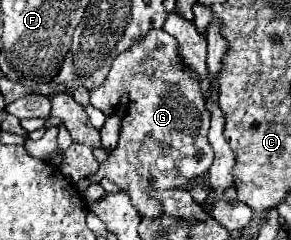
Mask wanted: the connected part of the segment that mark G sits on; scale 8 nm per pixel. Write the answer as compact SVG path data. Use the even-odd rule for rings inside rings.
M153 28L113 60L105 82L91 88L91 102L99 90L123 90L129 98L129 106L122 119L117 148L111 152L111 158L99 166L99 172L87 178L91 182L109 178L129 194L131 204L143 218L157 220L163 216L163 206L149 194L153 190L185 188L213 164L213 148L207 140L211 114L205 106L199 74L179 56L179 42L163 28ZM157 50L171 50L171 64L165 60L167 56L157 54Z

